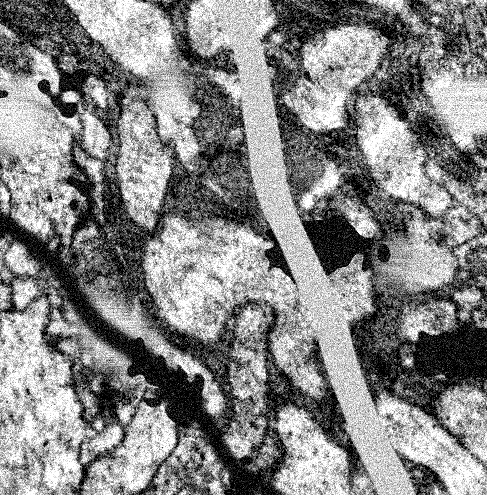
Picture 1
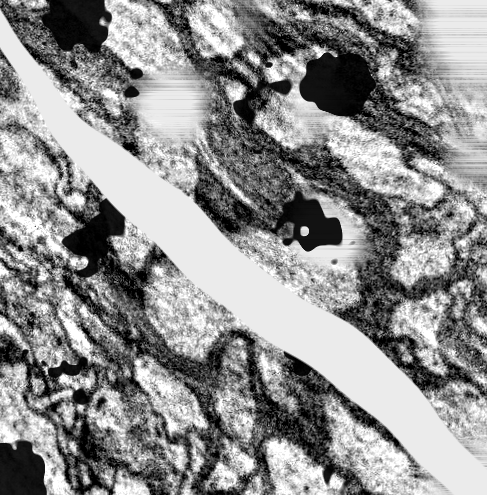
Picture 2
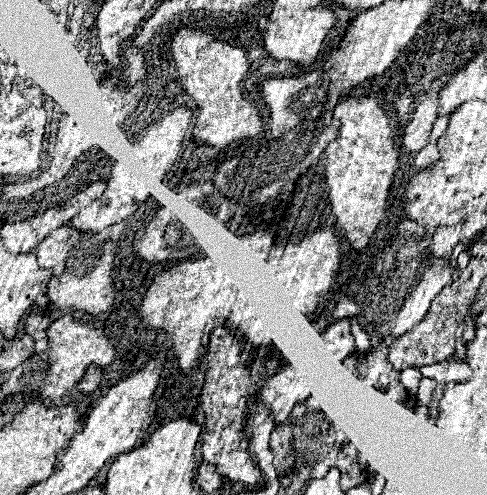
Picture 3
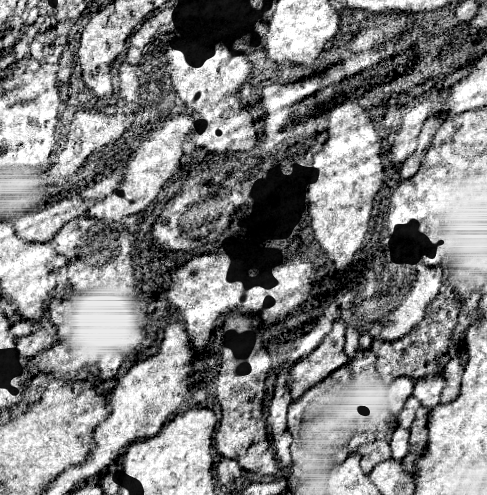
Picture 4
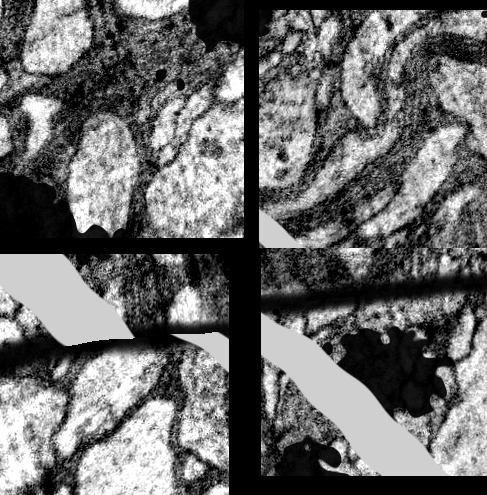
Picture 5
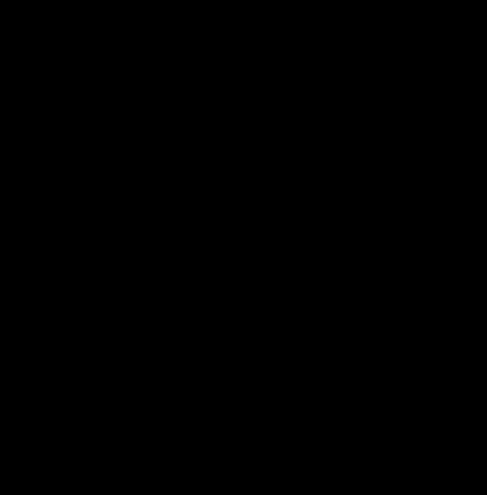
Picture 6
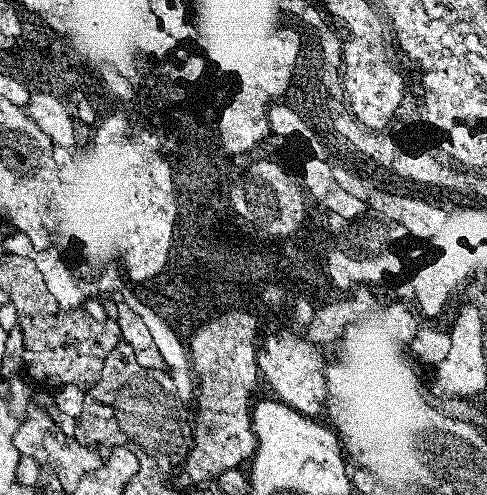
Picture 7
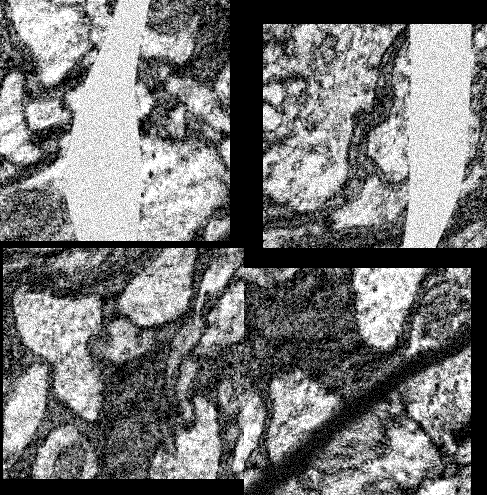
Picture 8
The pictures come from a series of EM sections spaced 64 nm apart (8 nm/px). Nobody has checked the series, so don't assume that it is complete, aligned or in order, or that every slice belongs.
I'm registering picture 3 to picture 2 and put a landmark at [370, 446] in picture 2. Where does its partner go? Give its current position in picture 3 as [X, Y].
[83, 440]

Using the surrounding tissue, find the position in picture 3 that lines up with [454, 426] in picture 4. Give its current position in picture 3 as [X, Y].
[477, 405]

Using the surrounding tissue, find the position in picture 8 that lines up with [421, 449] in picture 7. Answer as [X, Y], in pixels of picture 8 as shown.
[44, 217]

